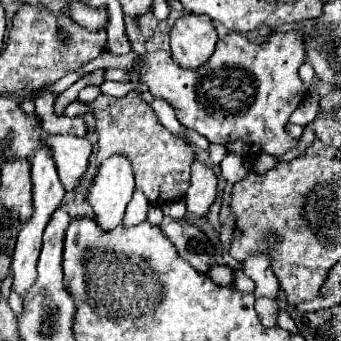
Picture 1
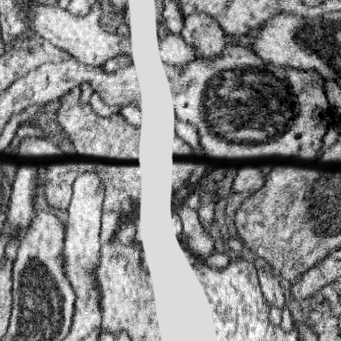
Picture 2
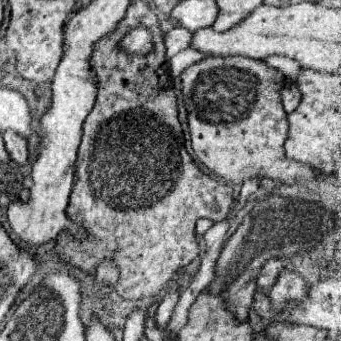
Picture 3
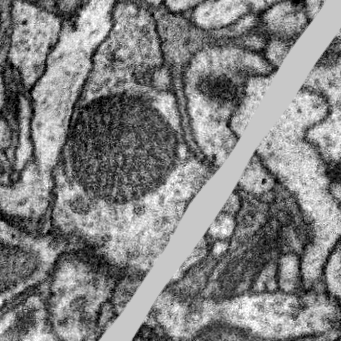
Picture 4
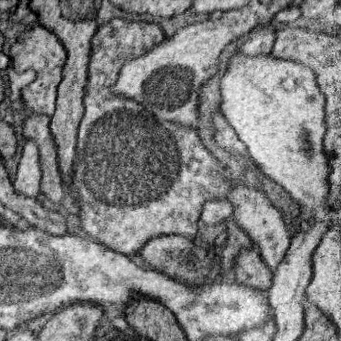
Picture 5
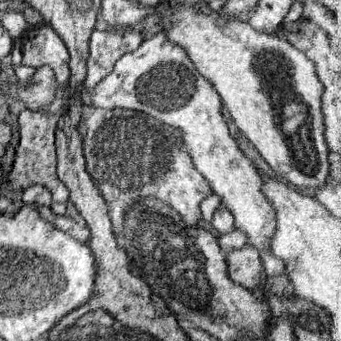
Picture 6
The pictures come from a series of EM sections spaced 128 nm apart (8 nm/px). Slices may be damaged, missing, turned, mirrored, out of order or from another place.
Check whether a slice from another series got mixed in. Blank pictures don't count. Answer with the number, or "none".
none

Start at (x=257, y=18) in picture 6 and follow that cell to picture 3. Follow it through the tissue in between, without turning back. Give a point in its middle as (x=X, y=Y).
(x=237, y=124)

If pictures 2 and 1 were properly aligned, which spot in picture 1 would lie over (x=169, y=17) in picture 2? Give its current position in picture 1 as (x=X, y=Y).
(x=160, y=7)

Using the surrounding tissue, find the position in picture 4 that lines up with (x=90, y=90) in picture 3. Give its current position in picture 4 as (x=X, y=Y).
(x=80, y=82)

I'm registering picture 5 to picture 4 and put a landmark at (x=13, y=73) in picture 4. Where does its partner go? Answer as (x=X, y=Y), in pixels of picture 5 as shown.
(x=21, y=82)

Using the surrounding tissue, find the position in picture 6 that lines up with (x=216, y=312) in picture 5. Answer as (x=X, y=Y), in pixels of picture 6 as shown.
(x=215, y=311)

